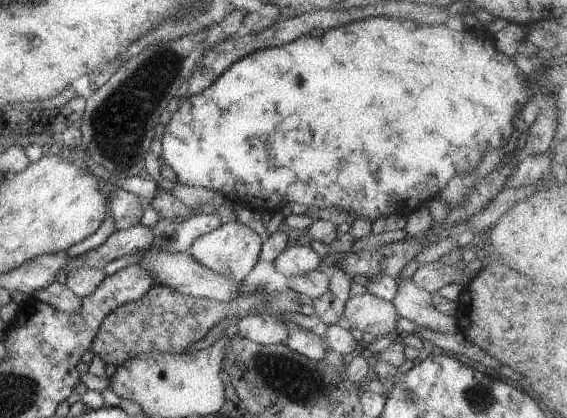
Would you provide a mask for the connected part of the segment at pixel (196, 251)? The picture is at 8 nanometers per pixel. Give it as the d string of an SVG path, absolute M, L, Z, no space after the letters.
M227 222L210 233L201 235L188 247L187 252L204 267L219 273L224 277L242 282L244 277L254 269L261 254L262 237L256 231L245 224Z

